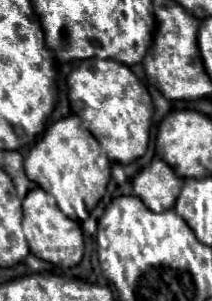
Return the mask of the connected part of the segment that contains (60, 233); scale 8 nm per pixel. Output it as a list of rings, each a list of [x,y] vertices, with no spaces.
[[[40,188],[30,190],[26,194],[24,202],[22,202],[22,210],[24,210],[24,220],[22,220],[24,236],[28,240],[30,252],[36,258],[52,262],[52,264],[56,264],[60,268],[72,268],[72,266],[76,266],[82,260],[84,240],[82,240],[80,224],[70,220],[68,216],[64,216],[50,194],[46,194]]]

